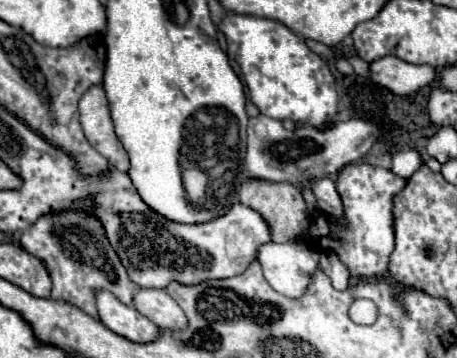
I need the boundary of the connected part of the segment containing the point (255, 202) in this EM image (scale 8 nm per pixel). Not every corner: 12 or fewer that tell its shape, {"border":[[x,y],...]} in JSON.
{"border":[[245,180],[241,204],[277,242],[309,236],[311,214],[293,184]]}

